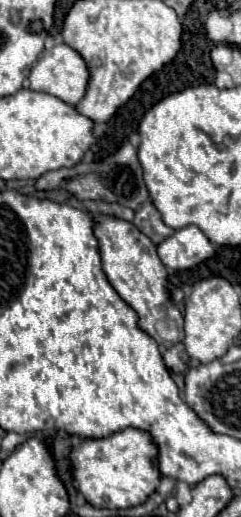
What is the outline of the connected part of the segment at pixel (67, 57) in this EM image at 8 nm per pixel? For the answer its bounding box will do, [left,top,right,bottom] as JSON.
[29,35,89,106]

